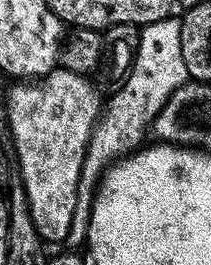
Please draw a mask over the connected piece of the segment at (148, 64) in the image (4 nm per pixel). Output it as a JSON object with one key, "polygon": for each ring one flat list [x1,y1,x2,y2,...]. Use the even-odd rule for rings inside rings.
{"polygon":[[176,17,164,18,158,22,152,22,140,27,139,37,135,42,135,53,133,64,129,68,127,77,123,84,113,94,113,99,108,99,96,126,93,128,93,135,89,138,89,147,83,160,83,168,79,172,79,192,75,196,75,212,71,219,71,232,67,232,64,245,69,248,81,248,86,245,89,237,89,221,91,220,91,208,93,207,93,197,97,195,97,185,101,182,101,177,106,170,119,158,138,149,146,141,147,131,152,127,155,116,167,104,169,97,182,86,190,81,187,72,187,64,183,62,183,44,181,43,181,23]]}

